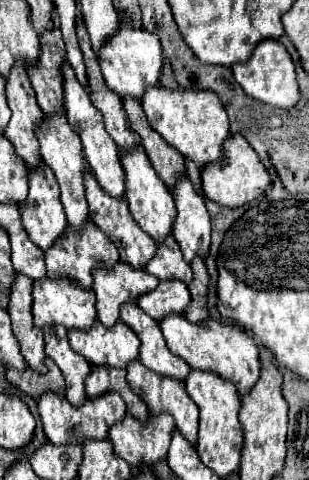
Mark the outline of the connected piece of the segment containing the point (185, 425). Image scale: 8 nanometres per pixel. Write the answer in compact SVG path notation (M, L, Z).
M134 360L128 364L128 382L130 388L146 402L148 410L152 414L162 414L168 412L174 416L176 428L184 434L184 438L192 440L192 444L196 444L196 434L198 434L198 406L194 404L194 400L188 396L188 392L184 390L184 384L176 378L168 378L162 374L156 374L154 370L148 370L140 360Z

